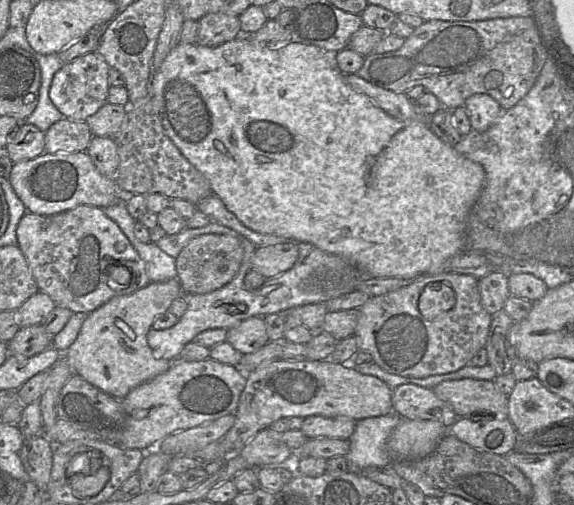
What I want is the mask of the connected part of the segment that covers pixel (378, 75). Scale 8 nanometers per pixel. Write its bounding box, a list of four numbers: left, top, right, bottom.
[356,16,546,111]

